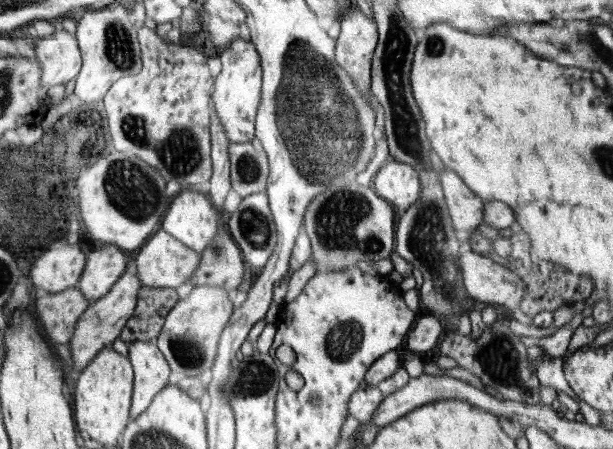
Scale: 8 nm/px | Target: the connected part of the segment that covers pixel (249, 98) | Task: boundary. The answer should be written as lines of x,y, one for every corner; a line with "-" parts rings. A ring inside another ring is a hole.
236,38
219,54
222,70
215,80
215,111
224,125
230,145
251,141
255,136
255,120
262,103
263,68
259,52
251,40

